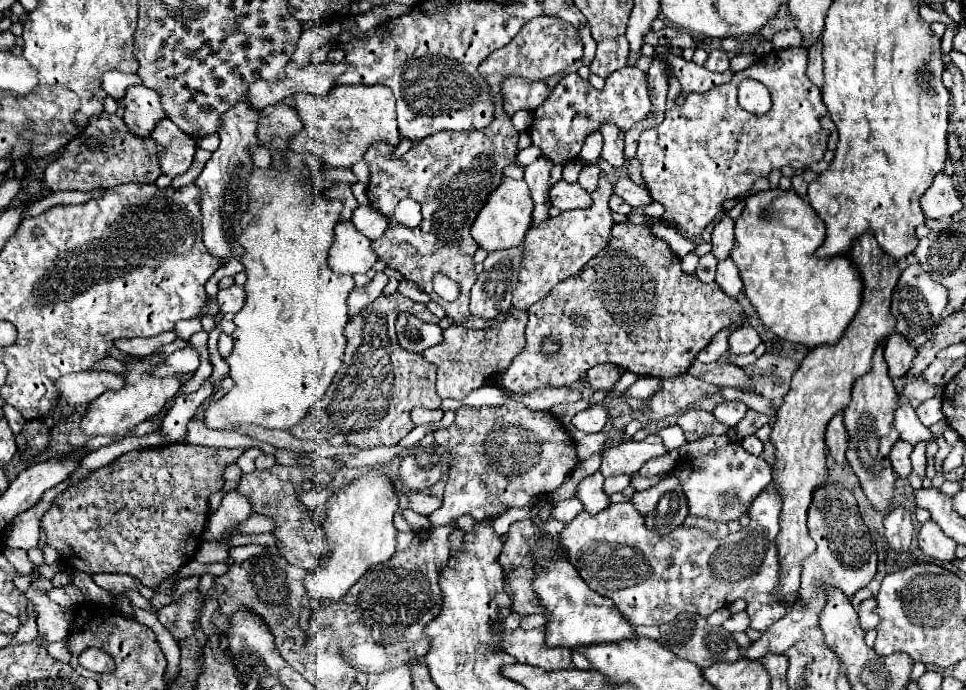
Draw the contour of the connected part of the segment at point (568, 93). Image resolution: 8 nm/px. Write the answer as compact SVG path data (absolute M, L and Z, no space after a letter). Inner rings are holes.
M626 66L606 78L606 86L596 90L588 80L582 80L578 74L566 74L552 94L534 112L534 122L530 126L532 144L536 144L544 156L554 164L564 166L578 158L580 148L588 134L598 132L604 122L616 120L616 126L626 132L632 124L646 118L650 110L650 98L646 90L646 74L634 66Z

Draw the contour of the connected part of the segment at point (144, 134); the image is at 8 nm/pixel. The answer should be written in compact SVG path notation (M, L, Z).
M130 86L124 96L126 110L124 122L128 130L138 138L148 138L156 124L166 116L162 112L162 104L158 100L158 92L146 86Z

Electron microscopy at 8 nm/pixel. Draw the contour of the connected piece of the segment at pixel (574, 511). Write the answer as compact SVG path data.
M568 498L568 500L562 500L562 502L556 502L552 506L552 518L554 520L562 520L562 522L570 522L574 520L580 512L582 512L582 502L578 502L576 498Z

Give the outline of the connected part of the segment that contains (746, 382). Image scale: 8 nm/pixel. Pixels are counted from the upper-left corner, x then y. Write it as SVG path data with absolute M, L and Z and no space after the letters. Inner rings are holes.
M694 362L688 370L692 376L706 380L710 384L716 386L740 386L746 388L750 392L754 392L752 388L752 380L744 374L742 368L734 366L734 364L722 364L722 362L712 362L712 364L702 364L702 362Z

